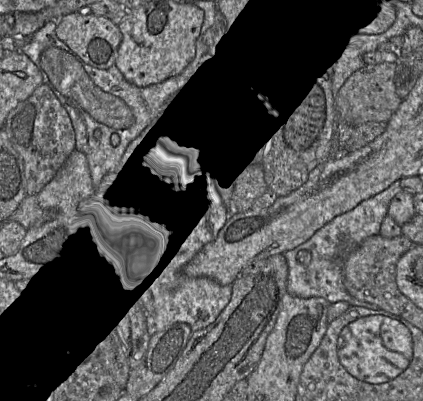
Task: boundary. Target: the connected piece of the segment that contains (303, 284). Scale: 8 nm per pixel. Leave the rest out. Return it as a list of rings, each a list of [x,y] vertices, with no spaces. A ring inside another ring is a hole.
[[[397,180],[380,193],[363,200],[350,211],[333,218],[304,243],[284,252],[288,265],[287,293],[301,298],[323,297],[329,303],[347,301],[352,306],[363,306],[375,310],[380,308],[375,303],[357,299],[348,293],[343,282],[342,253],[349,246],[357,246],[367,237],[380,234],[389,204],[401,191],[403,190],[400,180]],[[301,250],[308,250],[311,253],[311,262],[308,265],[300,263],[297,259],[297,254]]]

